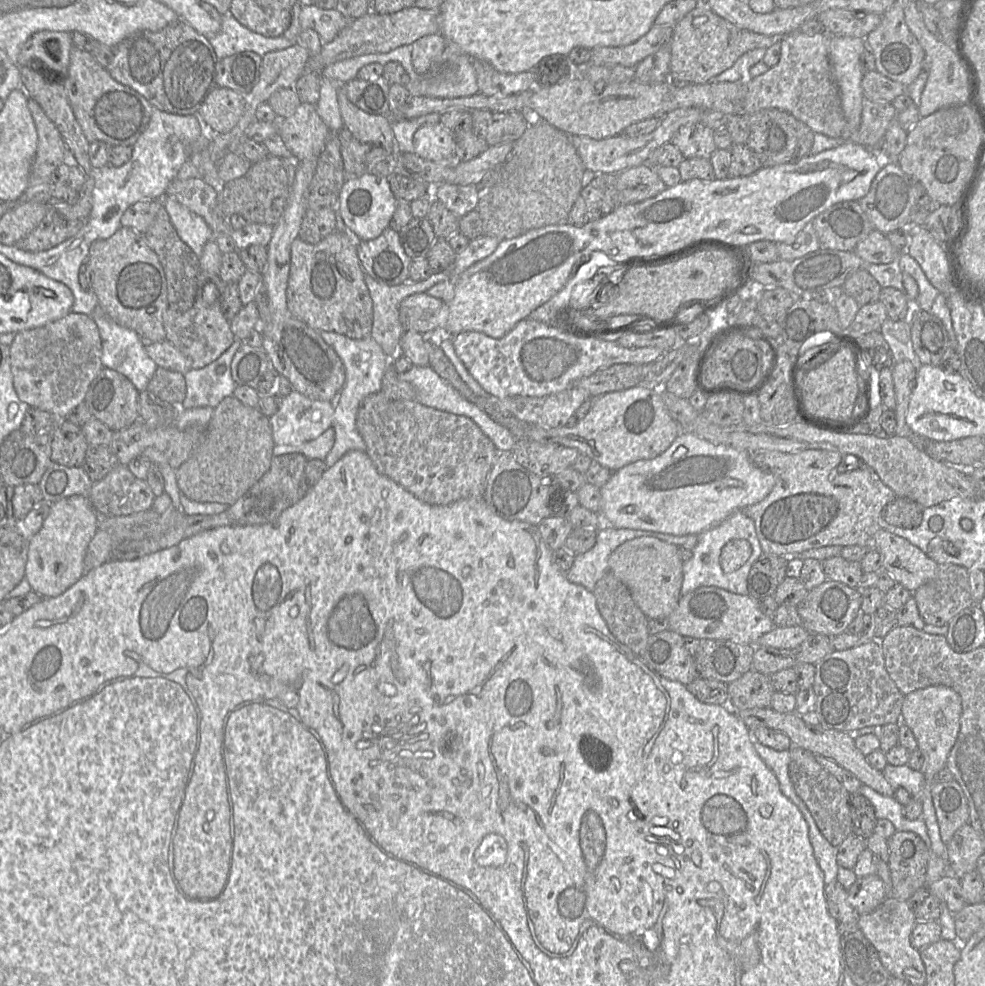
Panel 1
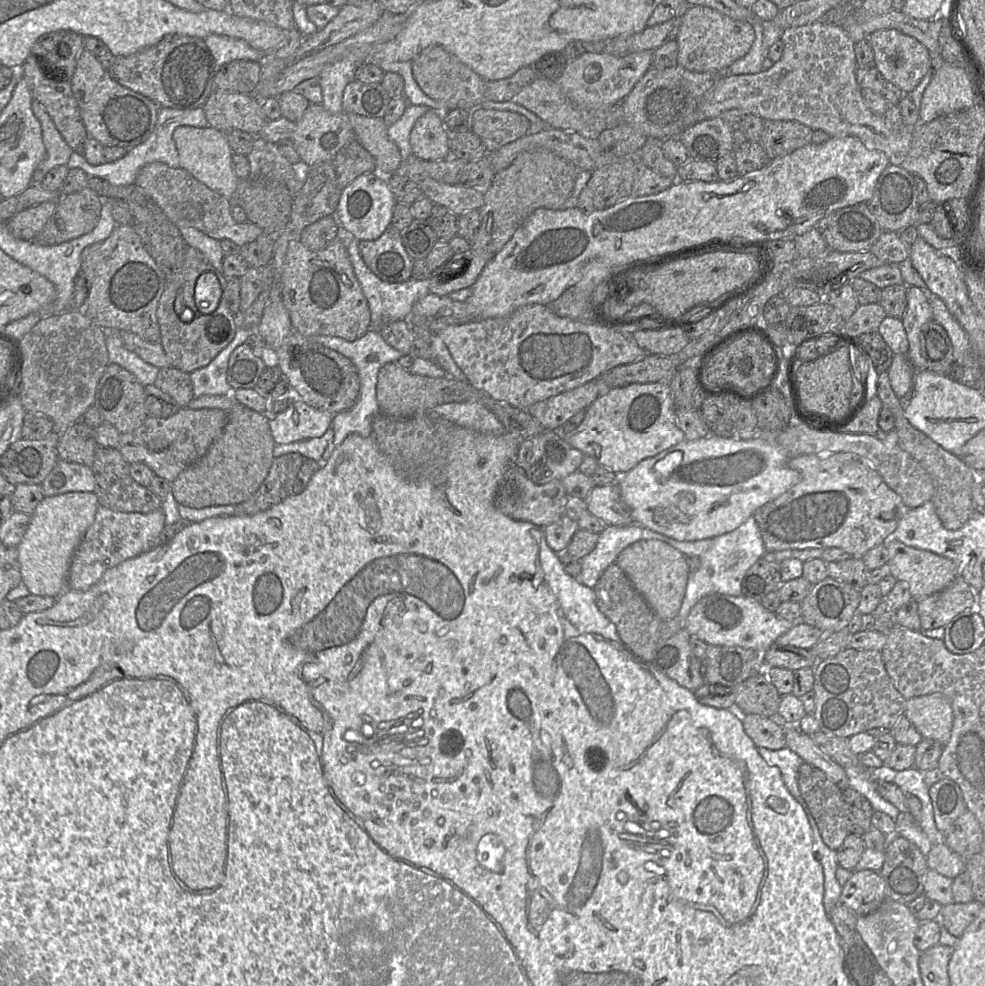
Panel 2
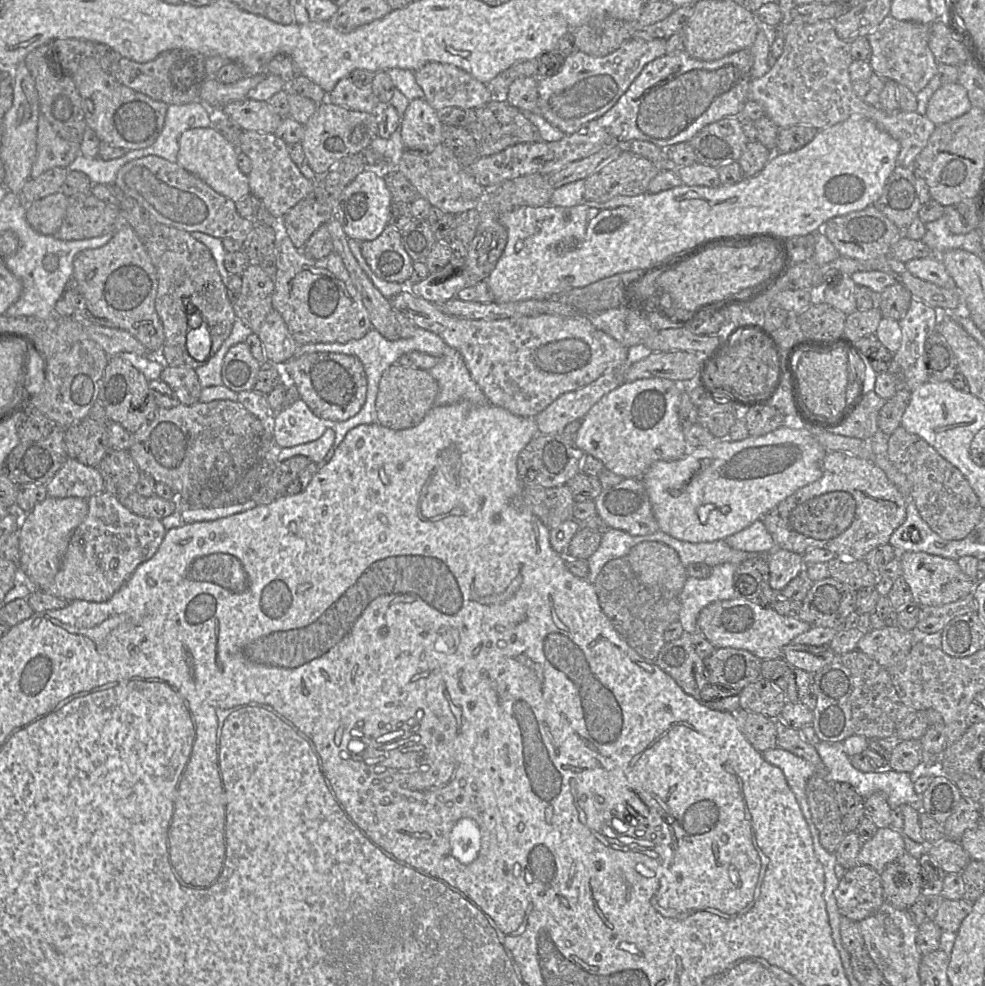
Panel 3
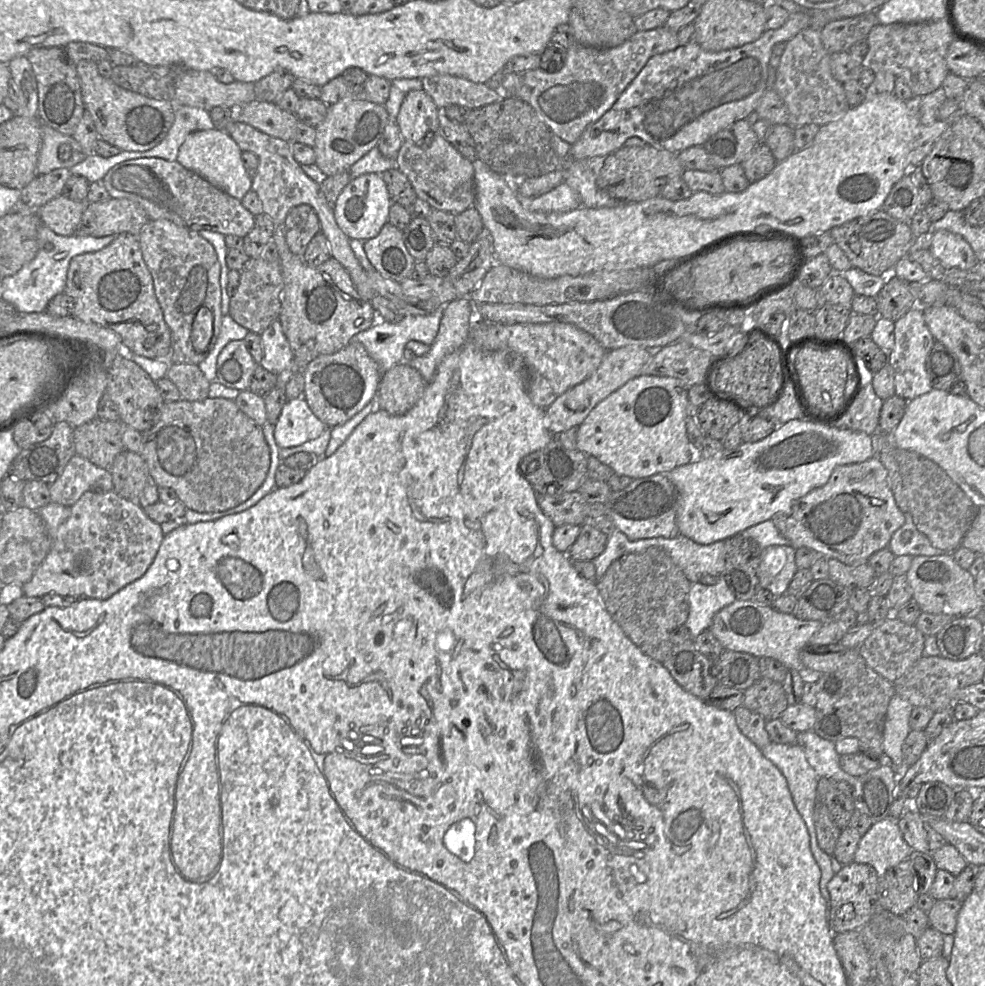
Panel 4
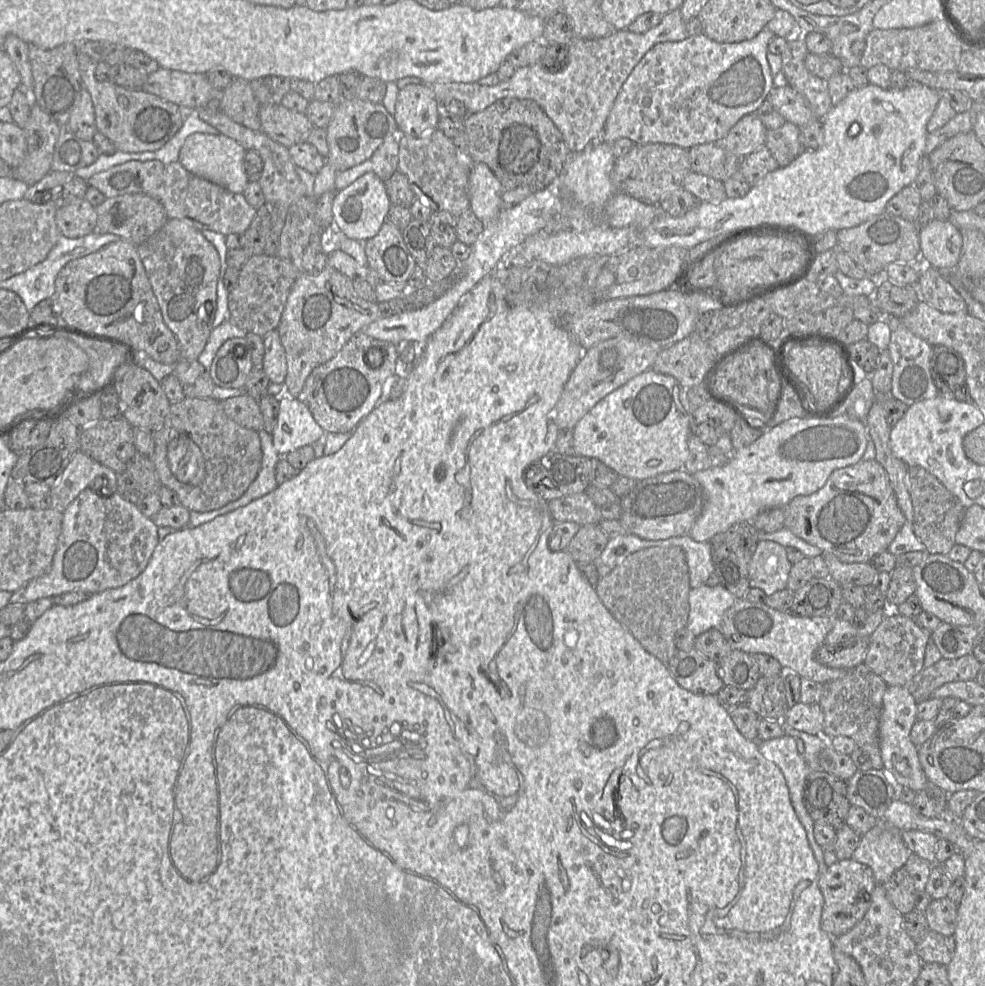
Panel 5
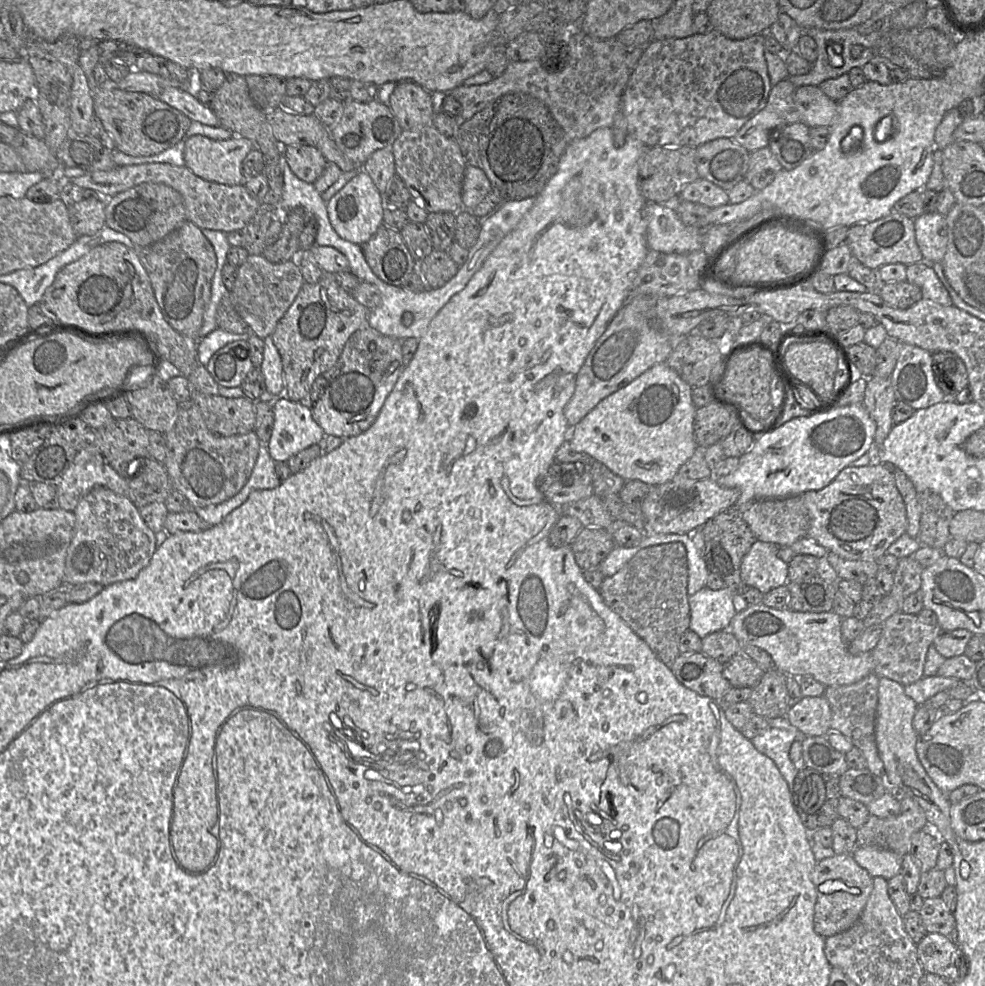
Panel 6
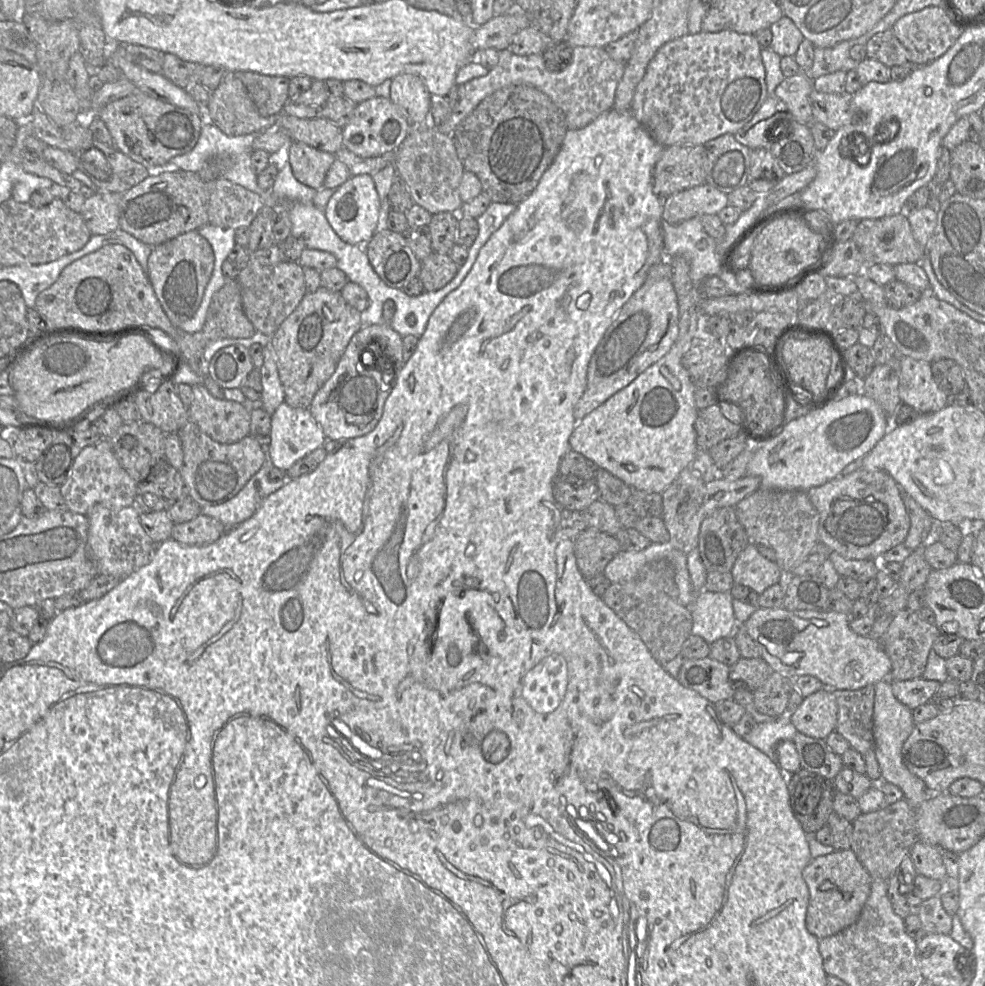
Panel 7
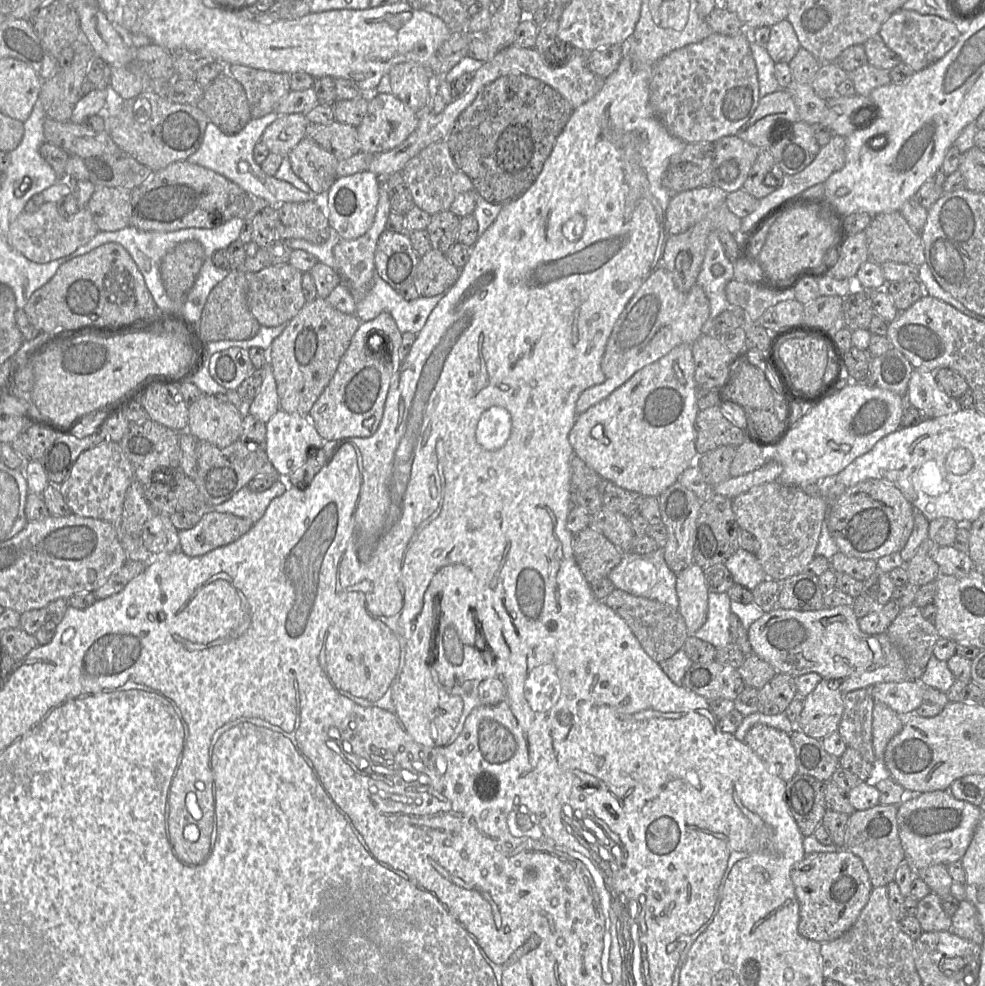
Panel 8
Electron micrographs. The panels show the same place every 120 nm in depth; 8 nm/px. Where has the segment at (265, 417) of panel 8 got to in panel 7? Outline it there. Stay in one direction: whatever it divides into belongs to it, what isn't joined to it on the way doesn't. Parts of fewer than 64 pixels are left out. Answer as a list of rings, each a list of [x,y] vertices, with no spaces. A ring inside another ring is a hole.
[[[270,345],[263,347],[264,362],[260,368],[262,408],[272,415],[284,402],[284,390],[279,378],[275,355]]]

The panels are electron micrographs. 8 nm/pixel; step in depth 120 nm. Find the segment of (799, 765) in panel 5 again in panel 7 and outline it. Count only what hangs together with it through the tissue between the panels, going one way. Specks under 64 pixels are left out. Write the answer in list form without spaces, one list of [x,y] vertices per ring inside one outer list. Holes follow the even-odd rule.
[[[788,715],[778,717],[770,722],[756,723],[743,739],[776,761],[776,747],[784,740],[792,741],[797,729]]]

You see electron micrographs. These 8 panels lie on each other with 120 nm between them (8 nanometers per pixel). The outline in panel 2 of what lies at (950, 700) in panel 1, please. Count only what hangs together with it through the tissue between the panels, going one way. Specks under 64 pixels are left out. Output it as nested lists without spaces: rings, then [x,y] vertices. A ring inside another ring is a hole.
[[[934,693],[906,700],[904,716],[922,738],[934,740],[943,747],[948,743],[953,726],[953,710],[942,694]]]

